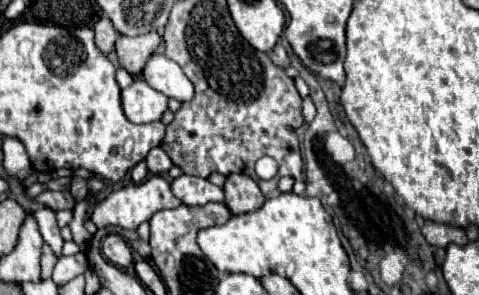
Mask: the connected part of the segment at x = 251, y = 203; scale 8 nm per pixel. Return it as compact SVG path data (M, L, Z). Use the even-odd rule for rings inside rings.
M229 174L223 190L225 206L231 210L231 214L245 214L257 210L265 202L265 196L261 194L257 182L247 174Z

